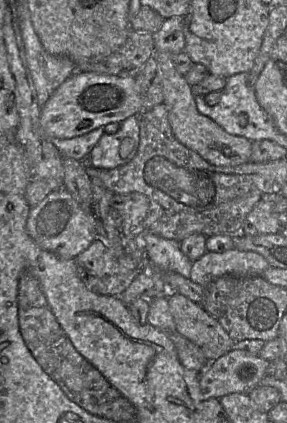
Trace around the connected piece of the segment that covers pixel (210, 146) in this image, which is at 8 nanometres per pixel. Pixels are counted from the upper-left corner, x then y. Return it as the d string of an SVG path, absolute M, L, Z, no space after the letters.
M155 50L153 57L158 62L163 90L163 103L166 106L169 124L176 139L187 148L197 152L204 160L214 166L234 167L249 162L252 152L252 142L245 137L235 136L225 132L224 129L213 120L198 111L190 85L186 78L176 70L175 55Z

